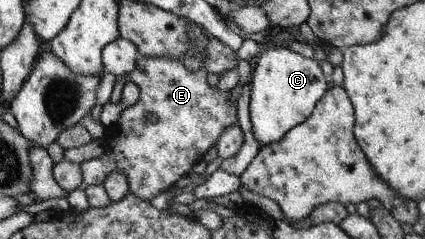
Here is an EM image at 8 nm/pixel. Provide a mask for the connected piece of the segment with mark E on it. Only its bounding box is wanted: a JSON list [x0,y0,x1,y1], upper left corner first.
[80,55,238,202]

